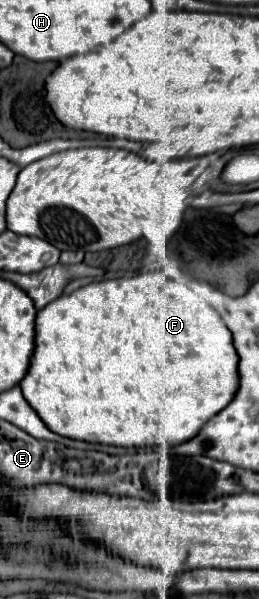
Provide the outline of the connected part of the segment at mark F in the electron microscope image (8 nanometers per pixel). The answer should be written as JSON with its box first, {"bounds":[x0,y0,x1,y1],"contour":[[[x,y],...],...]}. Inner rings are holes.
{"bounds":[19,270,239,446],"contour":[[[161,270],[137,274],[133,278],[117,278],[117,280],[103,280],[87,284],[71,294],[63,294],[57,300],[49,302],[45,308],[37,312],[35,318],[35,350],[31,354],[31,364],[25,378],[19,382],[23,398],[29,406],[39,414],[45,426],[73,440],[85,442],[99,442],[99,444],[113,444],[113,446],[177,446],[181,442],[191,440],[197,432],[211,420],[217,412],[221,412],[237,392],[237,362],[239,356],[233,348],[231,332],[221,320],[221,316],[209,308],[205,300],[201,300],[195,292],[187,286],[169,280]]]}

